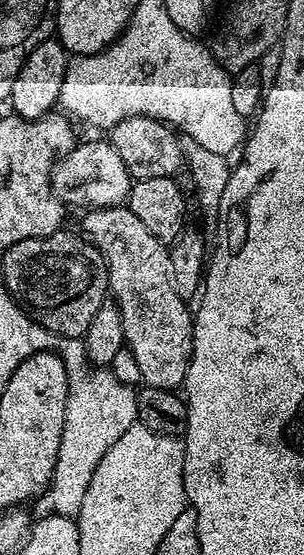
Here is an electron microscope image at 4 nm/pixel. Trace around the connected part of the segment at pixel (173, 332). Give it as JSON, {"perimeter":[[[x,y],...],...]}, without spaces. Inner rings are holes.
{"perimeter":[[[128,206],[94,208],[84,213],[80,231],[100,248],[109,265],[109,290],[123,318],[123,334],[129,353],[139,362],[142,381],[151,388],[180,389],[193,358],[193,316],[191,308],[175,290],[169,248],[131,214]]]}

